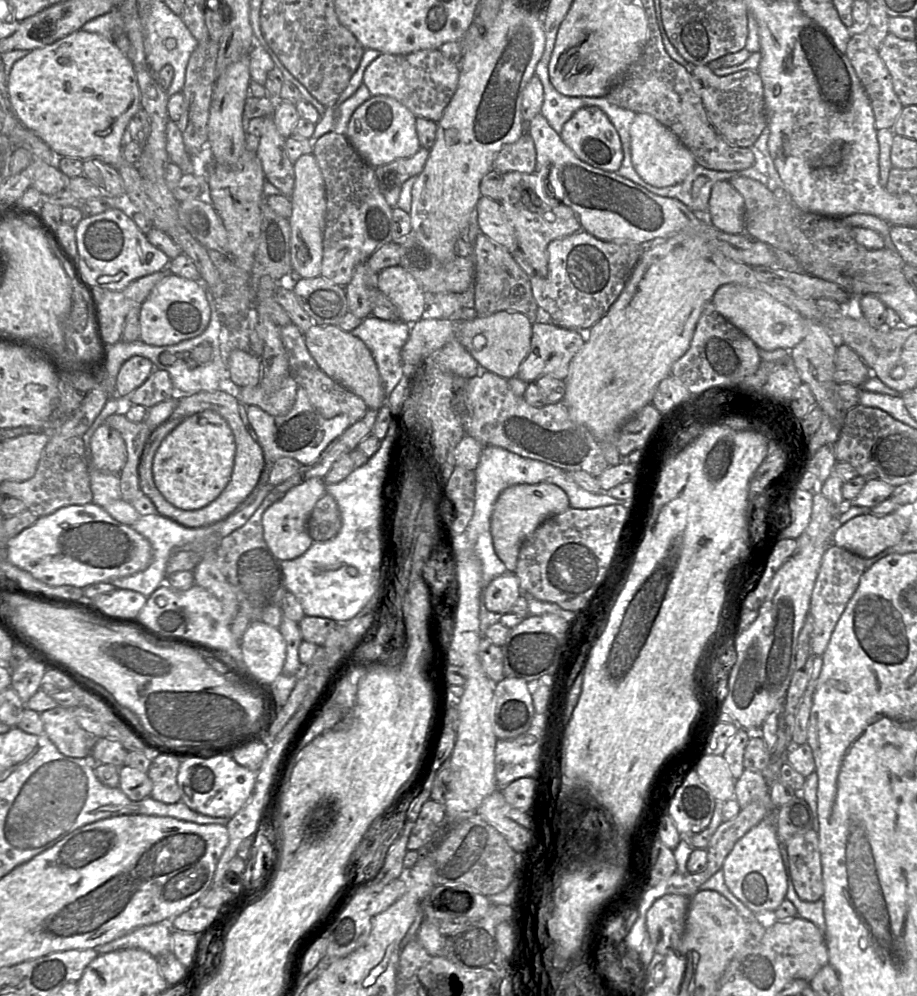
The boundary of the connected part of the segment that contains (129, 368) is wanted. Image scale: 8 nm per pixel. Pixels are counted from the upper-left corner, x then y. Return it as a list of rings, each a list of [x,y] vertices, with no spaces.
[[[132,356],[126,360],[117,375],[115,392],[125,397],[140,387],[154,370],[153,363],[143,356]]]

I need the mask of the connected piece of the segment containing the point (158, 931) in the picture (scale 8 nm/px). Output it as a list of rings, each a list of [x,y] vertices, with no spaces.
[[[168,922],[138,927],[106,944],[95,947],[98,954],[120,949],[142,949],[155,958],[172,952],[172,928]]]

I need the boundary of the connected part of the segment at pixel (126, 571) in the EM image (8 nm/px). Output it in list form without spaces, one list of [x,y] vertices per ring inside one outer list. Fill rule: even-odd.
[[[90,502],[65,506],[52,514],[38,518],[32,526],[6,542],[4,554],[11,564],[29,572],[45,584],[86,588],[95,583],[129,576],[144,570],[151,562],[152,548],[148,539],[132,526],[117,521],[103,507]]]

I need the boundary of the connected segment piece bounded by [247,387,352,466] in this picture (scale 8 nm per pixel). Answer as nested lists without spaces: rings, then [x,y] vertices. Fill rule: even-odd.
[[[298,387],[295,402],[287,414],[273,416],[258,406],[247,406],[247,415],[257,434],[257,441],[263,450],[267,466],[273,466],[278,459],[283,457],[293,458],[301,465],[310,464],[322,454],[332,441],[352,425],[344,414],[333,418],[324,418],[313,407],[302,387]]]

